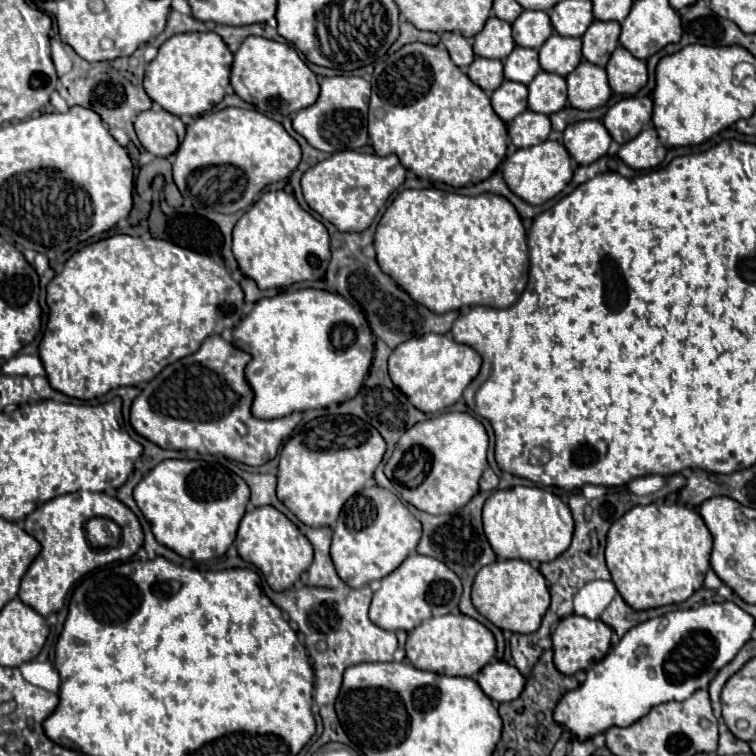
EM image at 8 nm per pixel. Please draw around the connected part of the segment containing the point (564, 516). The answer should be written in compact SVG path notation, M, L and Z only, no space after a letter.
M532 486L496 490L482 509L483 529L498 558L518 558L526 562L552 562L568 550L574 534L570 508L552 492Z

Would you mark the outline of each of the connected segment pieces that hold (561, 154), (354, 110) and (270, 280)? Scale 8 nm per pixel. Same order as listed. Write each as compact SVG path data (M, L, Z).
M546 140L538 146L520 148L502 164L502 176L510 190L524 198L528 204L544 204L546 200L558 196L566 184L572 180L572 158L562 142Z
M334 76L324 78L320 84L320 96L316 104L300 110L292 126L308 140L310 146L334 154L340 150L358 150L368 142L368 102L370 84L358 76Z
M276 190L276 192L264 192L260 200L236 222L232 252L244 276L252 278L258 284L258 288L262 290L280 288L280 286L290 286L304 280L324 278L328 262L330 262L330 236L328 236L326 226L320 220L316 220L312 214L308 214L296 202L292 192Z

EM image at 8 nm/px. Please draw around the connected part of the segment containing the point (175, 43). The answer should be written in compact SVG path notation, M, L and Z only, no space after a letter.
M186 32L168 38L158 56L148 64L144 88L148 96L166 112L182 116L200 116L225 97L230 87L232 52L214 32Z

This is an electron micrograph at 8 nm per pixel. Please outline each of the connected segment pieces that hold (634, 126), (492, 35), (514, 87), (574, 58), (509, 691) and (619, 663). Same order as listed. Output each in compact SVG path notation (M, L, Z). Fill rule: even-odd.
M648 96L642 98L624 98L616 102L604 116L604 126L610 132L610 136L624 144L626 140L632 140L638 136L638 132L650 124L652 120L652 100Z
M496 16L488 18L484 30L474 38L474 54L482 58L504 60L514 50L512 26Z
M504 80L502 86L492 94L492 108L504 122L512 122L518 114L522 114L528 108L526 96L528 88L524 84Z
M552 34L540 48L540 66L546 72L568 76L582 62L582 40Z
M494 660L480 670L478 684L490 700L512 702L522 694L526 678L508 662Z
M734 602L676 610L646 620L630 628L608 656L586 672L586 680L576 690L562 696L554 708L554 720L568 732L574 732L578 742L604 734L612 726L630 726L646 716L652 706L672 700L682 702L696 690L708 688L710 680L750 640L752 630L754 618ZM640 646L648 650L644 656L636 654Z

